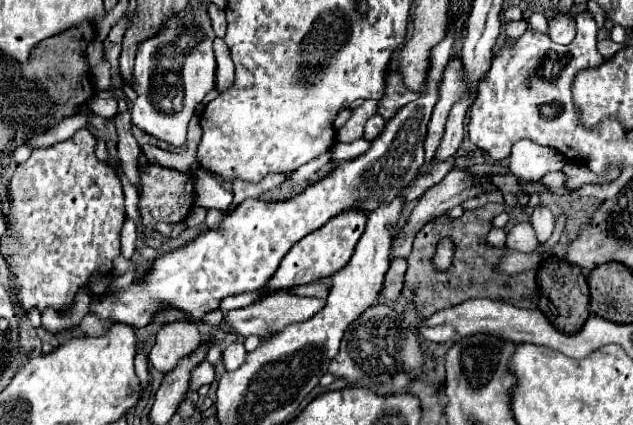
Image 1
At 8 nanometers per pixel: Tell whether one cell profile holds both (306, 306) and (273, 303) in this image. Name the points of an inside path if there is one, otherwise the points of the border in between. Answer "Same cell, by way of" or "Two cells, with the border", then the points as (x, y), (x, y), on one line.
Same cell, by way of (290, 309)

